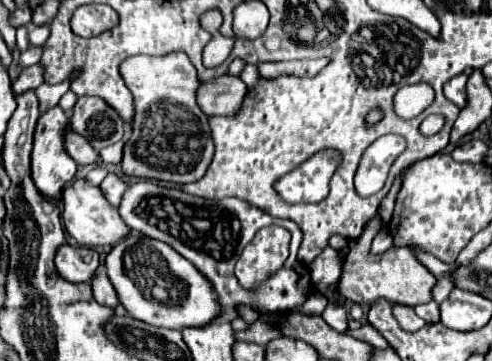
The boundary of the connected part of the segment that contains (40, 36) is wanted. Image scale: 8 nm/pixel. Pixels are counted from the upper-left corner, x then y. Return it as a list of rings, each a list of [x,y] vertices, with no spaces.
[[[28,24],[28,36],[30,36],[30,44],[32,46],[40,46],[48,40],[50,36],[50,28],[48,26],[34,26],[34,24]]]

